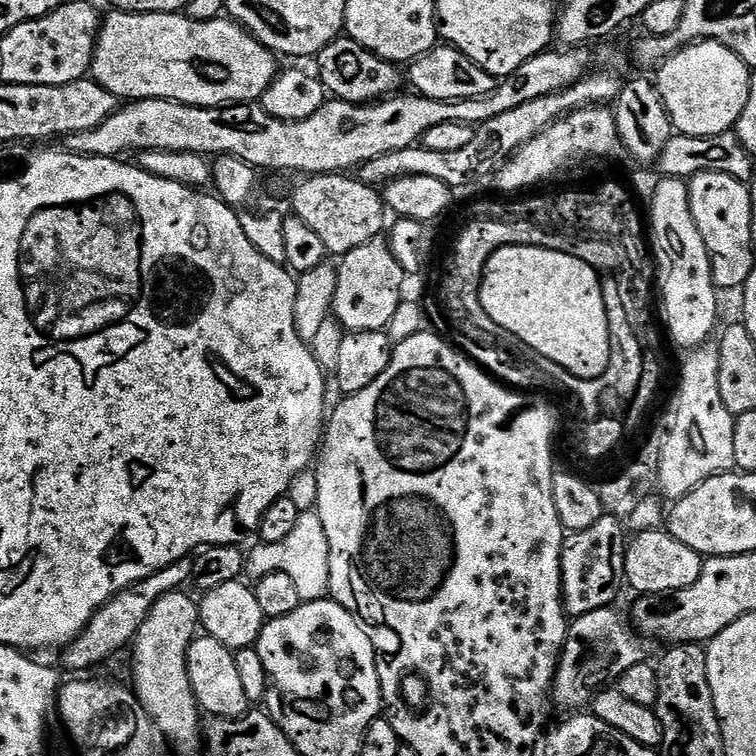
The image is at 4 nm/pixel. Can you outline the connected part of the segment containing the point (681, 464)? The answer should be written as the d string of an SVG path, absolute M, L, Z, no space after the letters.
M701 346L691 353L692 356L680 368L680 397L676 400L676 417L671 417L666 446L662 450L660 463L659 491L669 496L669 501L681 500L690 490L694 490L706 478L717 476L723 472L731 472L736 468L734 462L734 426L736 421L726 410L726 402L722 402L720 393L720 363L716 348Z

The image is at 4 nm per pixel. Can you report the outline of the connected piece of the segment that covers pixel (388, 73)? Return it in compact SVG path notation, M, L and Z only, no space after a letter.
M341 38L332 40L315 57L315 71L324 84L325 93L331 94L335 99L345 100L351 104L375 104L399 93L402 72L390 60L384 60L378 54L366 50L357 40Z

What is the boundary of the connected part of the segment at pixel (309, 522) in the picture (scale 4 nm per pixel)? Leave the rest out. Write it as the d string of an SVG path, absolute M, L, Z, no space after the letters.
M302 512L298 518L298 526L294 526L294 531L291 532L286 538L282 538L282 542L270 542L269 544L261 544L259 542L253 543L254 546L250 547L246 552L246 572L253 581L262 579L266 574L274 574L275 572L281 572L282 574L290 574L290 579L294 581L294 586L298 586L298 594L300 595L301 601L307 602L310 600L322 600L329 595L328 583L330 582L330 546L326 542L326 530L322 530L322 518L315 512Z

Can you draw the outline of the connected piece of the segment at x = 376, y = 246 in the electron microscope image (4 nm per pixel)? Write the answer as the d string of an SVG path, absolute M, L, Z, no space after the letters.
M383 235L375 236L370 242L366 242L354 250L350 250L345 256L339 257L336 272L337 290L334 291L331 315L339 322L345 333L385 331L402 301L400 291L403 290L404 283L406 283L402 266L398 266L398 258L394 258L387 239Z

